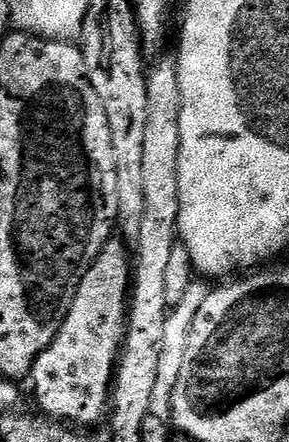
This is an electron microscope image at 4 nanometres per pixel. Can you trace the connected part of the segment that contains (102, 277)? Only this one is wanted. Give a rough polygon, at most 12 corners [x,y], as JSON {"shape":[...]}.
{"shape":[[106,248],[34,362],[49,418],[98,425],[126,333],[132,259]]}

